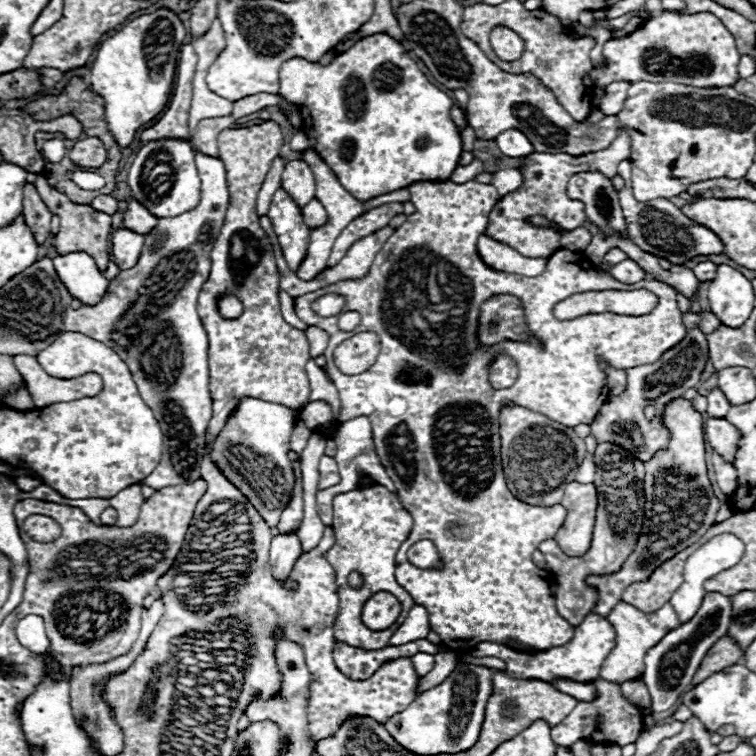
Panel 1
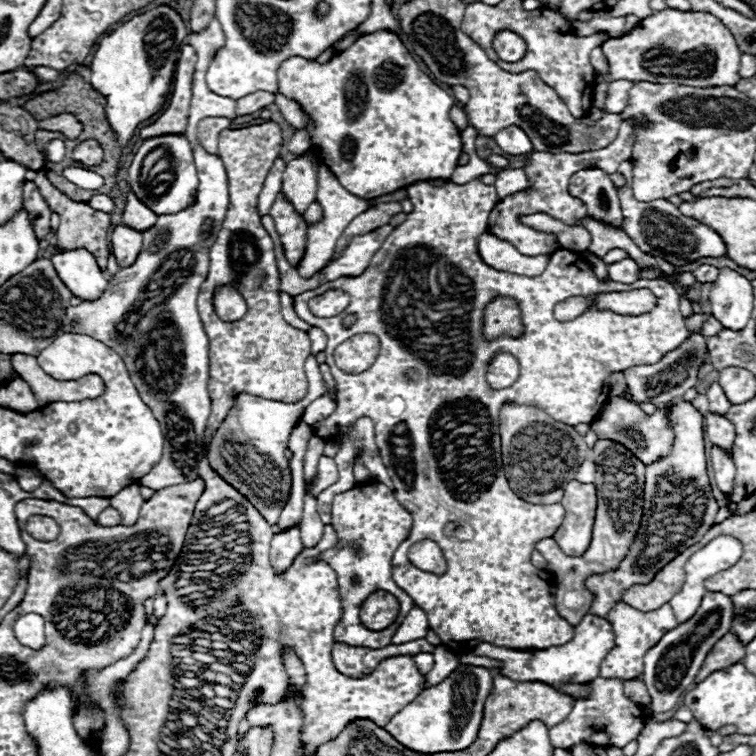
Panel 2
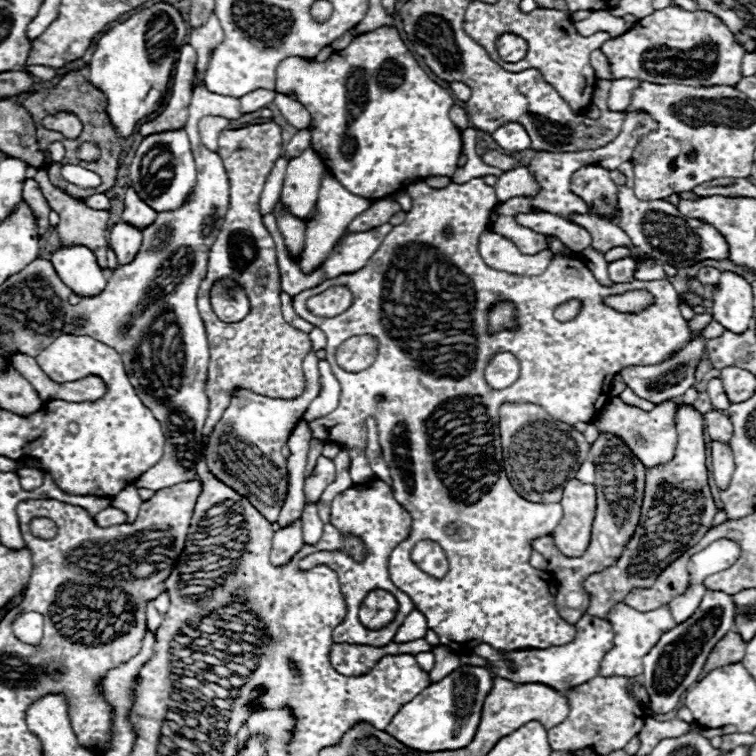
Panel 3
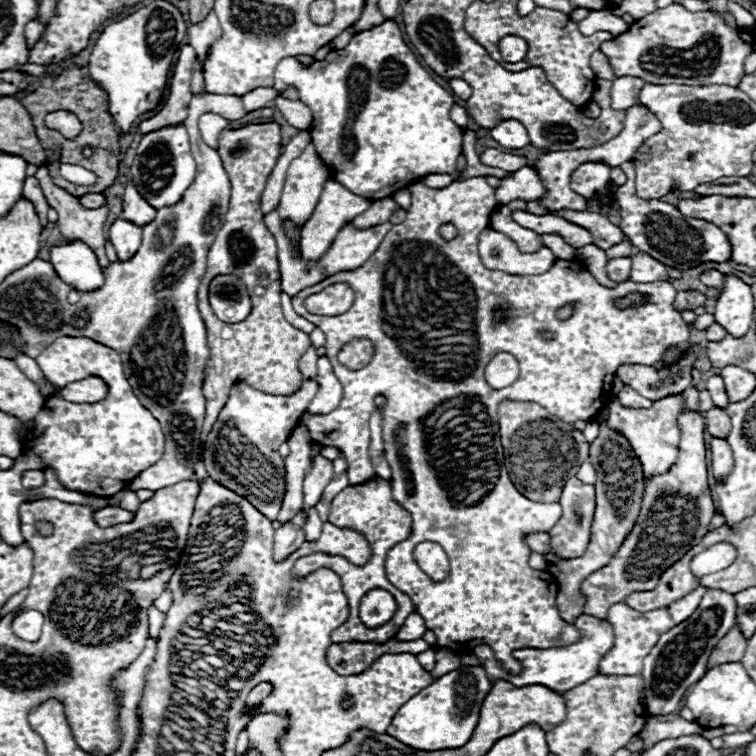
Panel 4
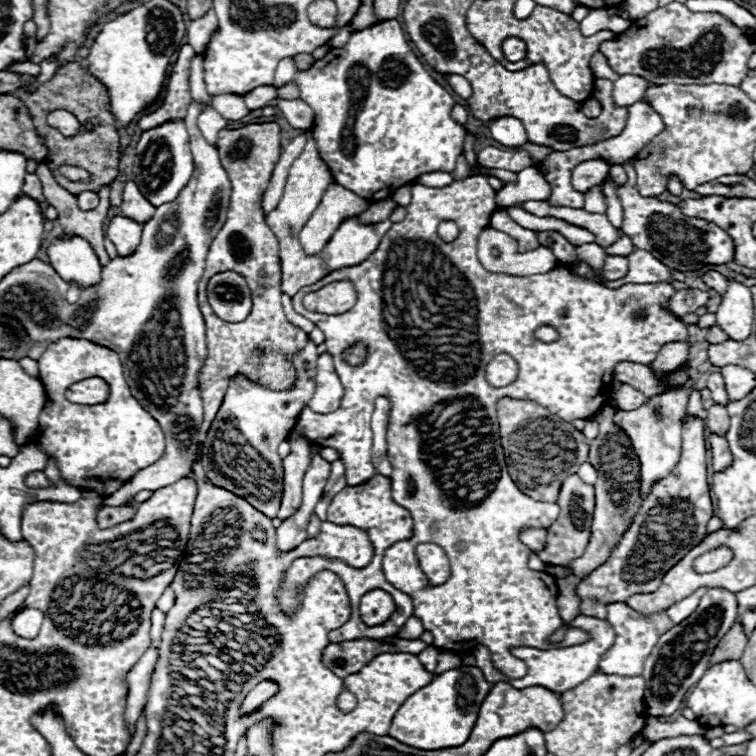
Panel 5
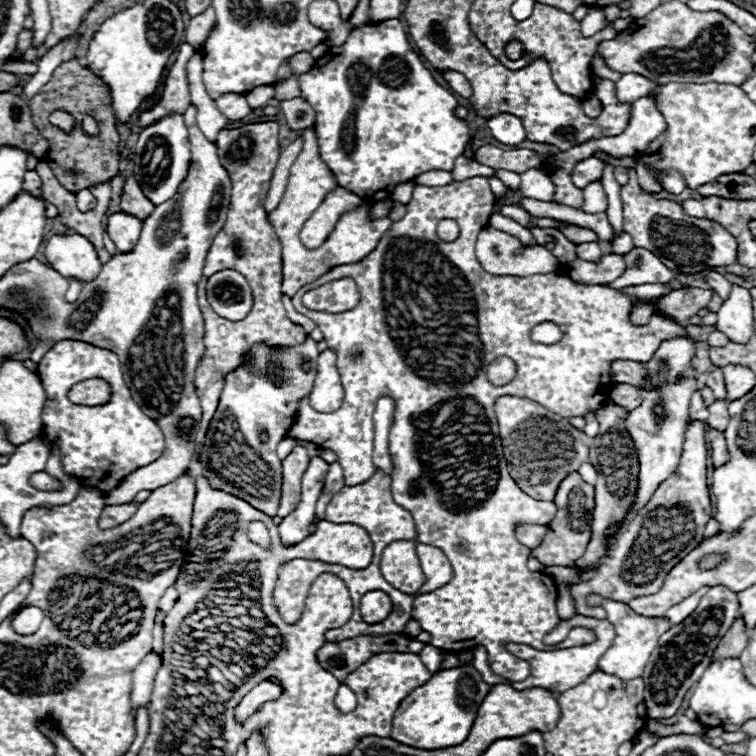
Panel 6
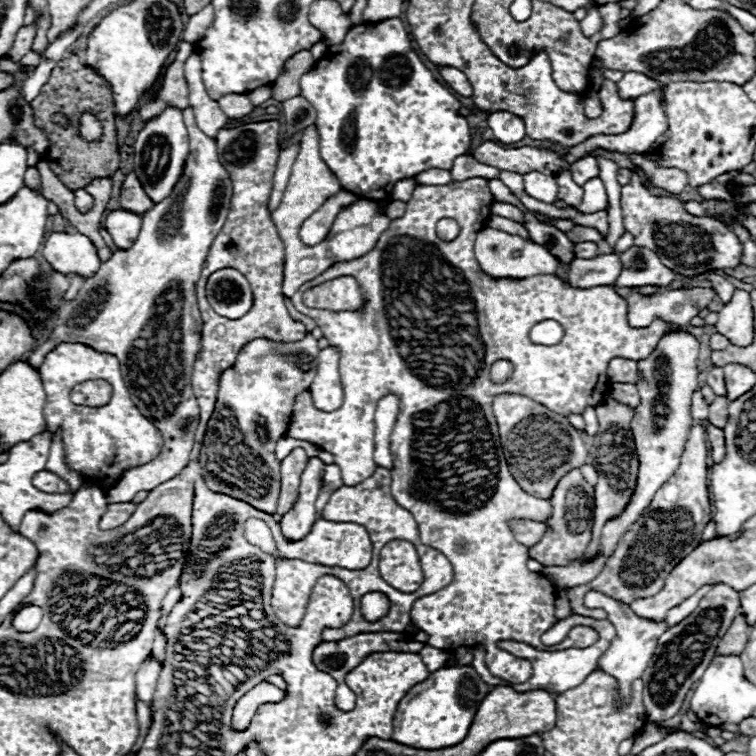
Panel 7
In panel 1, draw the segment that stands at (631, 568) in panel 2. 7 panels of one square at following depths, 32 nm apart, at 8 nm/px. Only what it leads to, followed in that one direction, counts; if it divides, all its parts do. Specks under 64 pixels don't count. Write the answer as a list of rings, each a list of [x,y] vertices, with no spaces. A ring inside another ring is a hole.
[[[678,398],[670,400],[660,412],[662,424],[670,432],[668,448],[656,452],[648,462],[644,462],[644,528],[642,538],[638,538],[636,550],[628,556],[622,568],[612,576],[590,576],[586,582],[600,590],[598,604],[592,612],[608,616],[610,610],[620,602],[626,586],[638,580],[646,580],[658,564],[666,562],[670,556],[698,542],[706,530],[716,522],[716,512],[720,500],[716,498],[706,472],[706,450],[704,450],[704,418],[692,408],[690,400]]]

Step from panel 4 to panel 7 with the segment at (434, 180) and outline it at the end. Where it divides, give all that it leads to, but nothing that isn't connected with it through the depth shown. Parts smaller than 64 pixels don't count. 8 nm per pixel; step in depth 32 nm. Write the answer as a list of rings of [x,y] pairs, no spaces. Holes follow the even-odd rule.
[[[432,168],[432,170],[420,172],[420,174],[414,177],[414,180],[416,184],[444,186],[444,184],[450,184],[450,182],[452,182],[452,176],[450,176],[450,172],[442,172],[442,170],[438,170],[438,168]]]

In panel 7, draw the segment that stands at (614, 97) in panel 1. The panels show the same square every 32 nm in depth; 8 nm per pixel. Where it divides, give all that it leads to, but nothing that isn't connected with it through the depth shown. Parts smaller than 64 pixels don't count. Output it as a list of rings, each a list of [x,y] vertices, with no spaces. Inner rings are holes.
[[[628,72],[622,76],[620,82],[616,82],[620,98],[624,100],[636,100],[642,94],[648,94],[658,88],[656,80],[650,80],[648,76],[642,76],[640,72]]]

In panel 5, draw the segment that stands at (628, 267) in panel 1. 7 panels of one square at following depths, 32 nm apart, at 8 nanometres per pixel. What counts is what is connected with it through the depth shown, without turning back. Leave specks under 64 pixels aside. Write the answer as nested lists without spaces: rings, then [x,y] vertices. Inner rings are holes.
[[[606,256],[606,264],[604,264],[606,280],[620,280],[626,274],[628,274],[628,260],[624,256]]]

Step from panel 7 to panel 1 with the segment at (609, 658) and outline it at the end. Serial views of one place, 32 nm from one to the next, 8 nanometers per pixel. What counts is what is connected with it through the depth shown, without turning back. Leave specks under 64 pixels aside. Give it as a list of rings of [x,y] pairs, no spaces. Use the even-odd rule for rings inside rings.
[[[618,602],[614,606],[614,612],[610,612],[608,620],[616,630],[616,648],[614,648],[614,652],[610,652],[610,656],[602,664],[600,678],[604,678],[604,680],[638,680],[644,674],[646,652],[654,644],[658,644],[666,636],[666,632],[682,626],[682,622],[678,620],[678,614],[674,612],[670,602],[652,614],[644,614],[638,608],[634,608],[632,604]]]

